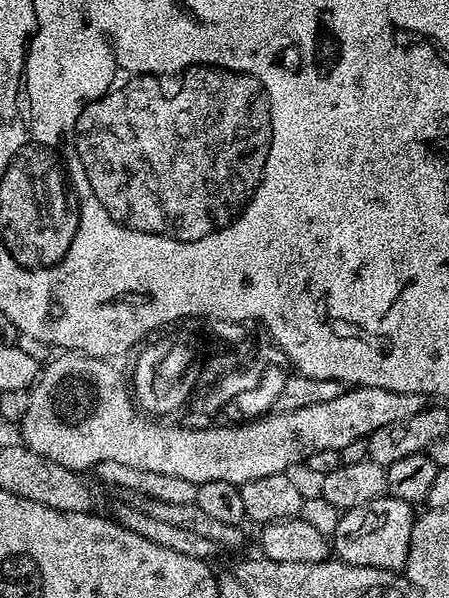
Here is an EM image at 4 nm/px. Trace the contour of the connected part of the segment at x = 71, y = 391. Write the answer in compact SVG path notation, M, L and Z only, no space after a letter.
M62 352L57 356L51 357L41 367L37 382L28 391L28 410L24 412L20 423L21 441L32 452L79 472L89 471L104 460L116 460L120 464L129 464L132 468L144 468L144 472L165 472L168 476L181 476L184 480L196 483L228 480L241 484L260 476L285 474L291 469L289 466L294 466L297 462L298 465L305 463L312 452L341 452L348 444L369 438L372 432L376 432L376 428L408 420L428 405L427 399L416 392L392 392L388 388L355 386L325 404L312 404L312 408L300 408L291 414L270 412L267 413L267 418L258 418L255 422L247 421L222 430L214 429L203 433L199 430L186 430L182 425L154 429L154 426L142 426L142 422L130 414L130 406L126 406L126 397L122 387L118 386L117 379L114 379L114 370L110 366L102 365L102 362L90 362L87 354Z

